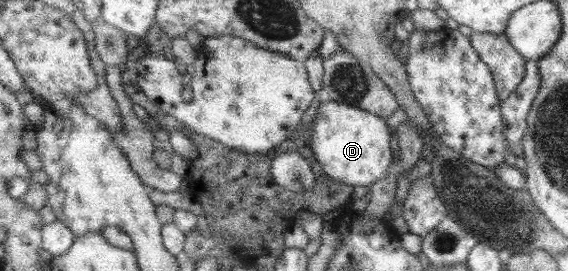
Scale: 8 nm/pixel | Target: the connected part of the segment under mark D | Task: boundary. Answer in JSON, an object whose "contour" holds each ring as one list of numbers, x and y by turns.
{"contour":[[325,99,314,115,310,149,322,171,349,185,371,186,390,173,395,163,391,151,391,132,386,119,365,108]]}

